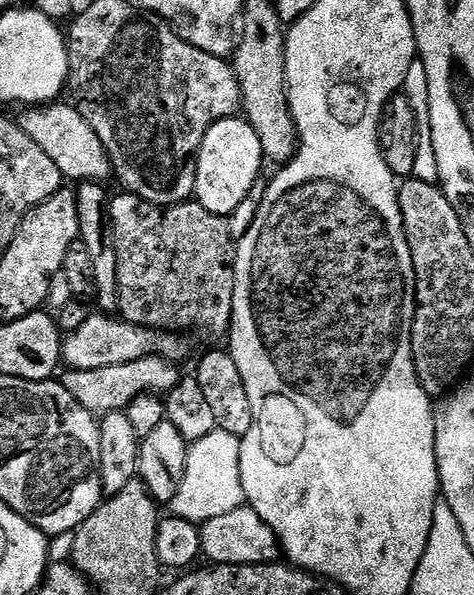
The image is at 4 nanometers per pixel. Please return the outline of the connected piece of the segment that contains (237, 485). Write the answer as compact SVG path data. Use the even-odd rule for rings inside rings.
M216 429L211 432L211 436L203 436L203 440L192 443L185 461L183 484L173 497L171 513L200 524L246 505L247 492L239 472L240 455L241 439L231 436L231 432Z

